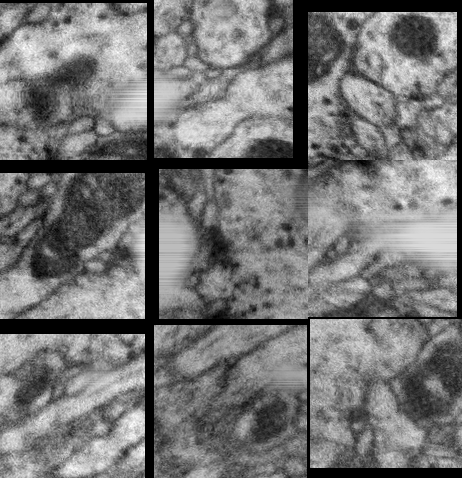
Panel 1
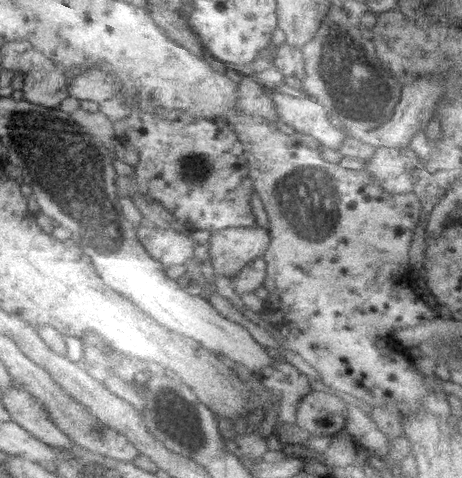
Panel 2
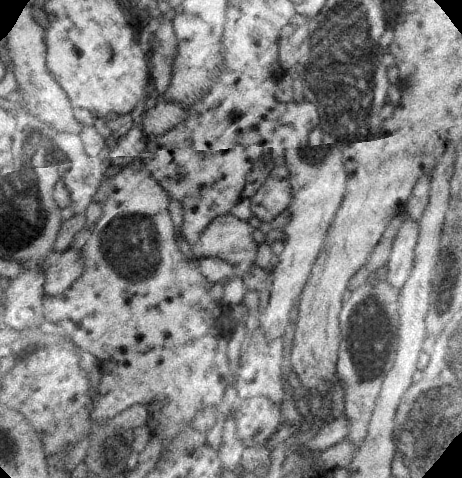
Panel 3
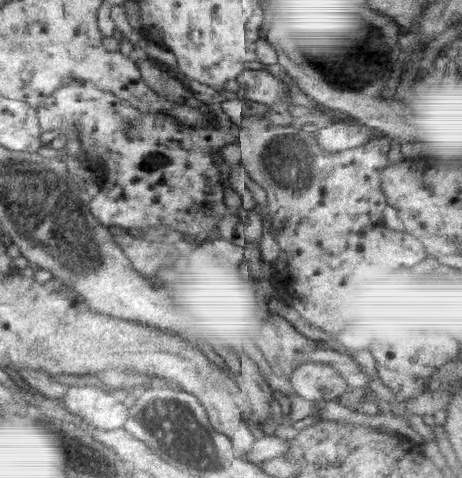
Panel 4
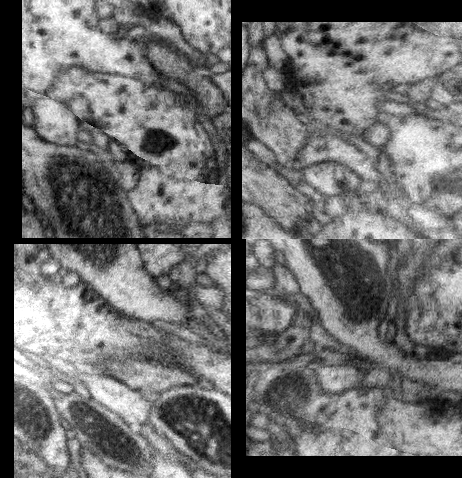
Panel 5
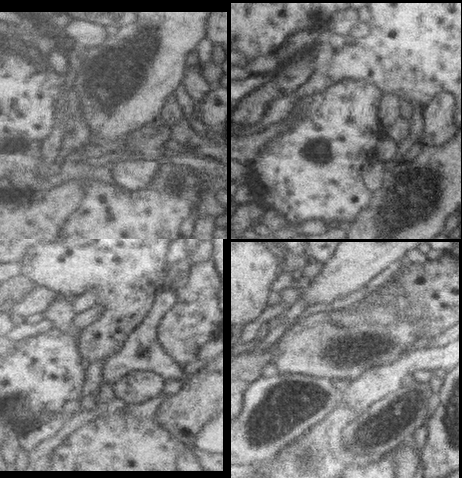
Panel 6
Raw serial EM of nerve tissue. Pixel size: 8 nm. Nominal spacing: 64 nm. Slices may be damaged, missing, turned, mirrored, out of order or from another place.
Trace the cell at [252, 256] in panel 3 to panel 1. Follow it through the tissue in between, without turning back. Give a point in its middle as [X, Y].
[367, 100]

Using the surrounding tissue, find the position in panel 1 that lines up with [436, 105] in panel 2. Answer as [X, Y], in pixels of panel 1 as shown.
[351, 385]

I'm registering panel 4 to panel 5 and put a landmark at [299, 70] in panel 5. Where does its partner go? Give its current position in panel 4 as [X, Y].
[293, 265]

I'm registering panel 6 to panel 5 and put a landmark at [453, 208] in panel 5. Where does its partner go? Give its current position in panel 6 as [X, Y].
[18, 423]

